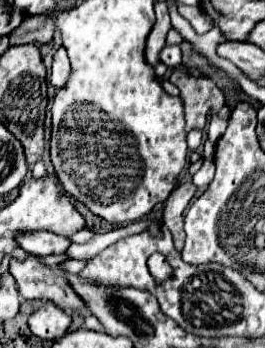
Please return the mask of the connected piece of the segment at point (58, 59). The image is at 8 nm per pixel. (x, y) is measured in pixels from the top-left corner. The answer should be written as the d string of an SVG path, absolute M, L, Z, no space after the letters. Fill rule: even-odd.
M59 47L57 53L53 55L53 67L51 67L51 83L59 89L65 85L69 77L69 59L65 47Z

